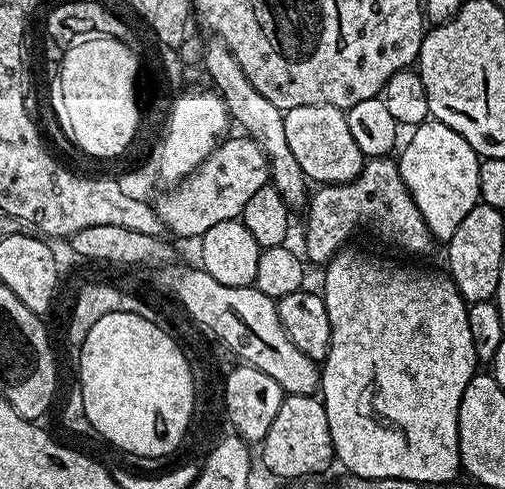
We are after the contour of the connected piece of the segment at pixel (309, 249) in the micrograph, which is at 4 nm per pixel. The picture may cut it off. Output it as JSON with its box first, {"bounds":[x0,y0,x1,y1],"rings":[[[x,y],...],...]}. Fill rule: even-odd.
{"bounds":[303,158,435,264],"rings":[[[396,158],[369,159],[359,177],[351,182],[321,185],[316,190],[308,200],[309,220],[305,223],[303,255],[310,264],[328,264],[348,244],[345,242],[364,227],[409,255],[425,255],[435,246],[433,234],[427,229],[423,215],[403,181]]]}

